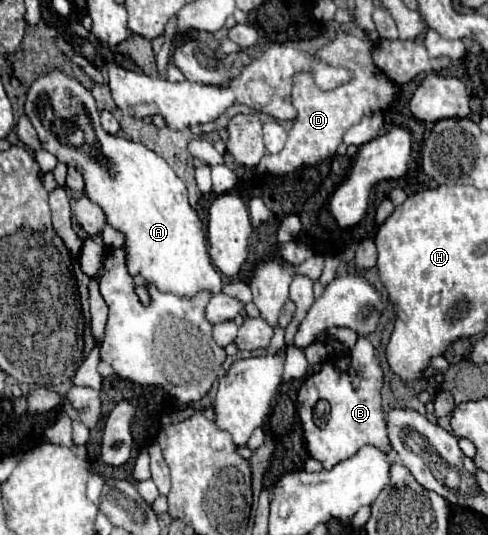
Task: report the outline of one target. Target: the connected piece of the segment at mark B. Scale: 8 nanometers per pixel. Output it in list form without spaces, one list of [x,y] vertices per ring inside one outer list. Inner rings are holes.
[[[358,338],[356,346],[352,348],[354,364],[362,372],[362,382],[358,390],[350,384],[350,374],[340,374],[332,366],[332,362],[326,362],[322,370],[314,376],[310,376],[302,388],[298,390],[298,414],[304,428],[306,448],[312,458],[320,460],[326,470],[332,470],[338,462],[354,456],[362,446],[374,446],[382,450],[384,454],[390,454],[392,448],[388,444],[386,436],[386,422],[382,412],[382,400],[380,400],[380,388],[382,388],[382,366],[376,356],[374,346],[366,338]],[[318,400],[328,400],[332,406],[328,424],[324,428],[318,428],[312,422],[312,410]]]

